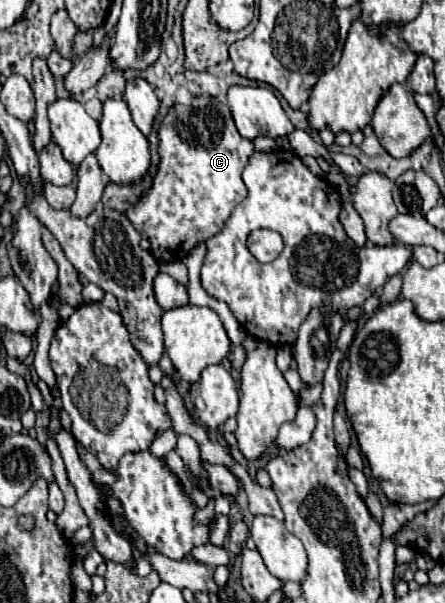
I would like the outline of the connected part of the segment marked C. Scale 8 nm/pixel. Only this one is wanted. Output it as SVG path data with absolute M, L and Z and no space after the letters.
M197 96L189 106L175 104L163 118L157 136L161 162L153 188L125 214L151 242L151 254L159 262L175 262L183 260L197 242L217 234L231 210L247 196L241 172L255 148L237 132L229 106L205 96Z

